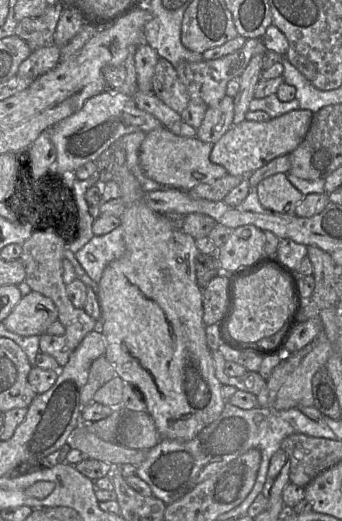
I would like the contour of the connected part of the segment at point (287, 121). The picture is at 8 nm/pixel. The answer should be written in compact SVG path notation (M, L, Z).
M307 109L289 111L277 118L265 122L242 121L233 126L214 143L209 155L212 163L221 165L227 174L248 176L271 160L290 155L307 134L313 113Z

